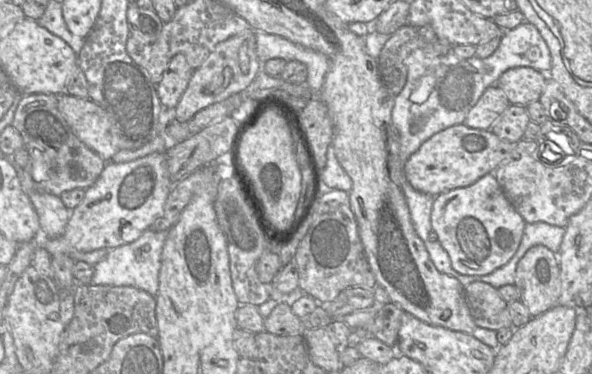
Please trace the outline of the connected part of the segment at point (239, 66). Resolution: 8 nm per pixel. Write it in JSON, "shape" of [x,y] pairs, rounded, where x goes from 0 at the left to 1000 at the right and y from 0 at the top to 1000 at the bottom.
{"shape":[[[416,80],[368,115],[341,174],[326,190],[318,233],[297,283],[296,318],[306,329],[318,326],[353,281],[410,246],[441,184],[432,142],[432,80]]]}

